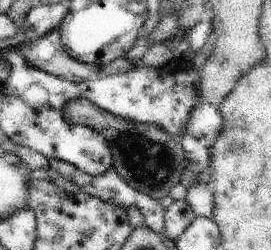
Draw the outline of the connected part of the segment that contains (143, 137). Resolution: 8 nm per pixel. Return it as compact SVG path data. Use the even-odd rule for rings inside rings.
M85 97L70 99L62 112L68 125L87 126L104 135L111 149L113 166L131 188L160 201L169 195L174 185L180 183L185 160L183 147L180 141L171 138L159 125L129 122Z

